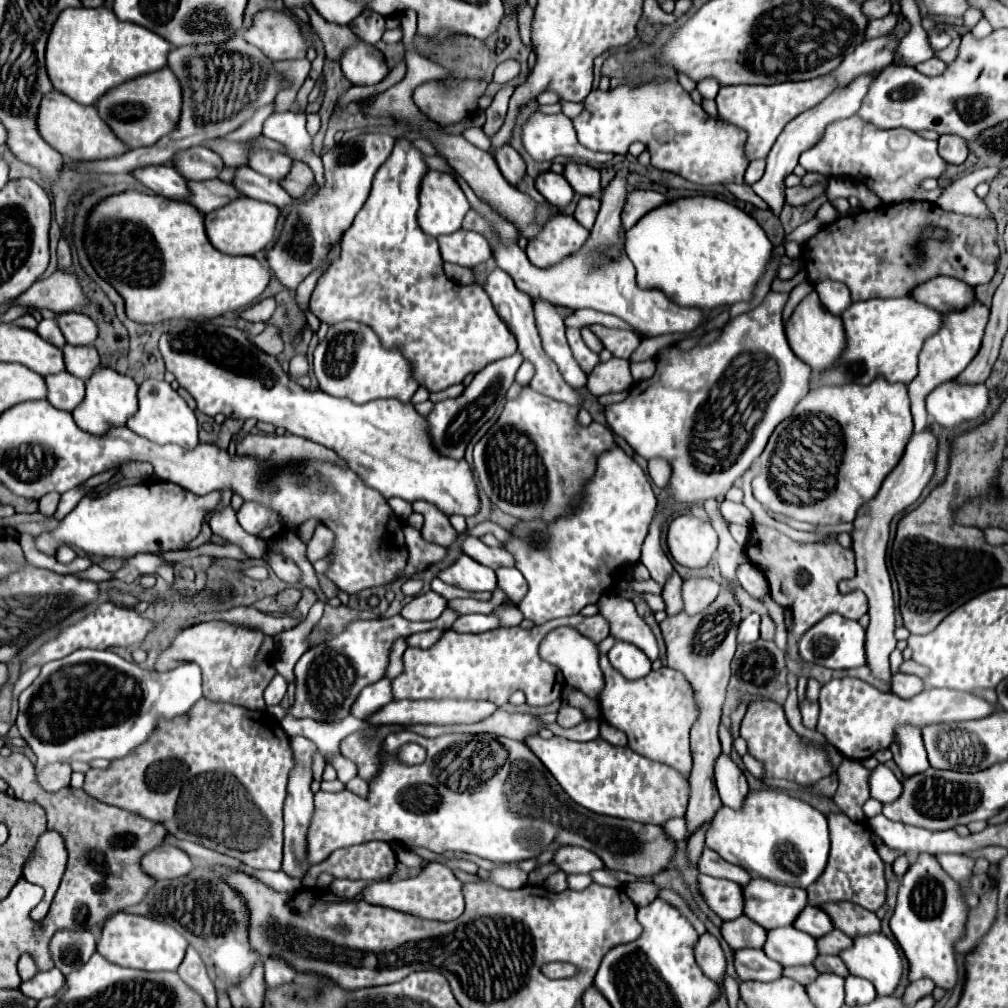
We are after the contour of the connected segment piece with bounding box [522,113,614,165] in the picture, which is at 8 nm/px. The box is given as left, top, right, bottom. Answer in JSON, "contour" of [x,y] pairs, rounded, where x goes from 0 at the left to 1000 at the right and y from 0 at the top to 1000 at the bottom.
{"contour":[[[530,112],[520,124],[518,140],[526,156],[532,160],[548,160],[550,156],[560,154],[579,158],[589,164],[597,164],[609,156],[607,152],[593,152],[575,144],[571,138],[569,124],[560,112],[554,114]]]}

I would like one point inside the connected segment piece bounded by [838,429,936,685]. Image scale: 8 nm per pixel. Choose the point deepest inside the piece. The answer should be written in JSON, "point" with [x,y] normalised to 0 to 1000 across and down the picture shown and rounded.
{"point":[896,482]}

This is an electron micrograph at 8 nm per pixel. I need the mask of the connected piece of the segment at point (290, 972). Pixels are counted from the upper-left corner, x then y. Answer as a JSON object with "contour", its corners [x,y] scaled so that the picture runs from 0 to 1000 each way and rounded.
{"contour":[[[270,949],[264,951],[262,961],[264,961],[262,971],[264,971],[264,977],[268,981],[272,981],[272,979],[276,979],[280,975],[286,975],[286,973],[290,973],[294,969],[294,963],[286,955],[282,955],[278,951],[270,951]]]}

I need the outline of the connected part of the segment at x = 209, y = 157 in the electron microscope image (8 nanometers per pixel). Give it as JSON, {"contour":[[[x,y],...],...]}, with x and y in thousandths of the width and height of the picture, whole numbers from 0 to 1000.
{"contour":[[[196,144],[175,152],[175,156],[171,156],[171,166],[187,180],[204,180],[216,176],[222,168],[222,160],[206,146]]]}

